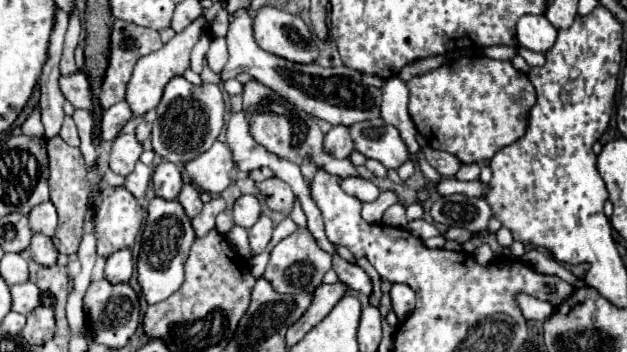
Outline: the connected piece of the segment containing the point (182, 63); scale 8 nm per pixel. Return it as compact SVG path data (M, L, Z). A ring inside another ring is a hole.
M200 16L198 20L194 20L188 28L184 28L182 32L174 34L174 38L164 44L158 52L152 52L148 56L142 56L136 66L134 66L134 72L132 72L132 78L130 78L130 84L128 84L128 92L126 92L126 102L130 104L134 116L144 116L150 108L156 108L160 98L162 98L162 92L166 88L166 84L176 78L176 76L182 76L186 72L186 68L190 68L190 52L192 48L198 44L200 36L210 28L210 20Z

